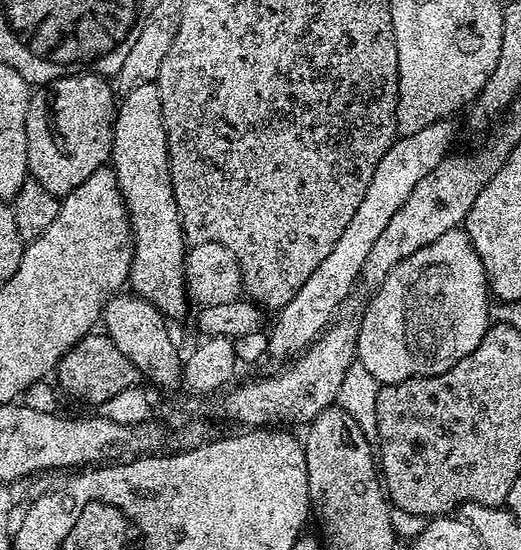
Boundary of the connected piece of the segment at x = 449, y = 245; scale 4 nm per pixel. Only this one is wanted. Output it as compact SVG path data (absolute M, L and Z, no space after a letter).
M463 228L451 229L446 231L446 235L438 235L438 239L434 239L434 243L430 243L426 247L414 251L414 255L402 259L402 263L398 263L390 271L390 275L386 275L386 279L374 290L371 297L372 302L364 309L364 317L359 318L360 330L356 340L356 361L362 367L366 367L366 371L370 371L370 375L374 375L374 379L380 382L381 385L402 383L406 379L414 379L415 377L433 377L450 371L450 367L454 367L454 363L466 359L466 355L470 355L470 351L474 351L474 347L478 347L478 343L482 343L490 324L490 286L488 276L482 267L482 259L478 259L478 251L474 251L474 243Z

